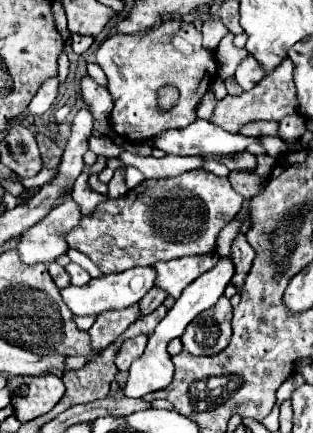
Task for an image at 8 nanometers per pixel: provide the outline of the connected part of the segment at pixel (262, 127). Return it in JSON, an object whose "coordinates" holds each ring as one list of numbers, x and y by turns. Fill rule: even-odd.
{"coordinates":[[249,122,239,130,243,136,277,136,279,134,279,122]]}

